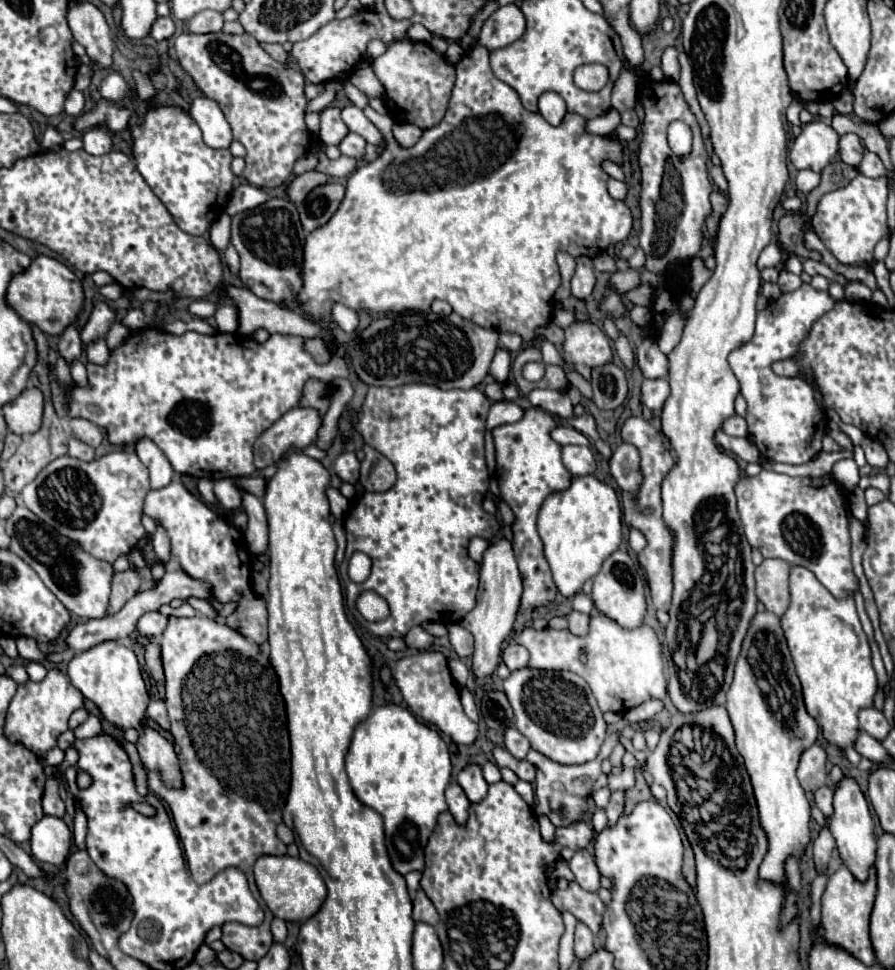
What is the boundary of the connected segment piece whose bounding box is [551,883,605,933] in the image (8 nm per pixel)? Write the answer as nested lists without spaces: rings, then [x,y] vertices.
[[[571,883],[567,891],[553,891],[551,895],[553,905],[559,911],[569,911],[573,913],[579,921],[583,921],[593,933],[599,931],[601,927],[601,917],[603,917],[603,901],[599,899],[597,893],[581,889],[577,883]]]

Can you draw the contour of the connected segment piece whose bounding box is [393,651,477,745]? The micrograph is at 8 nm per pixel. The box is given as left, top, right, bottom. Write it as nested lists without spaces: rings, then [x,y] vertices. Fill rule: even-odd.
[[[419,651],[419,653],[413,653],[413,655],[405,655],[403,659],[399,659],[395,663],[393,677],[395,677],[395,681],[401,689],[401,695],[403,695],[405,703],[409,705],[409,709],[417,717],[435,725],[441,733],[449,735],[459,745],[469,745],[469,743],[475,741],[477,723],[473,723],[465,715],[465,711],[461,707],[461,699],[459,699],[459,689],[455,685],[455,679],[451,675],[451,671],[449,671],[447,659],[441,653]]]

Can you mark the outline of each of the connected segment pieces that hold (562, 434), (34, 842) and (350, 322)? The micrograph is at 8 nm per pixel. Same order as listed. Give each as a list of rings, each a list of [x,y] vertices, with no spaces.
[[[566,425],[557,426],[551,431],[550,435],[553,440],[563,444],[563,446],[568,444],[590,446],[589,440],[582,433]]]
[[[45,815],[31,831],[31,851],[37,861],[61,867],[69,857],[71,831],[63,819]]]
[[[335,303],[333,306],[332,317],[347,333],[354,333],[359,325],[359,319],[356,312],[345,307],[341,303]]]

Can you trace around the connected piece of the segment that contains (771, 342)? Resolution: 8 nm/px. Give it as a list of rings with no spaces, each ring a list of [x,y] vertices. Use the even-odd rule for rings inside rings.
[[[803,283],[797,291],[783,293],[757,313],[755,335],[749,343],[741,345],[729,355],[731,369],[741,383],[741,395],[747,401],[749,439],[757,445],[763,457],[801,465],[821,451],[827,417],[819,411],[813,389],[803,377],[779,377],[771,371],[773,361],[791,359],[799,355],[799,345],[807,339],[811,325],[835,305],[827,291],[817,291]]]

